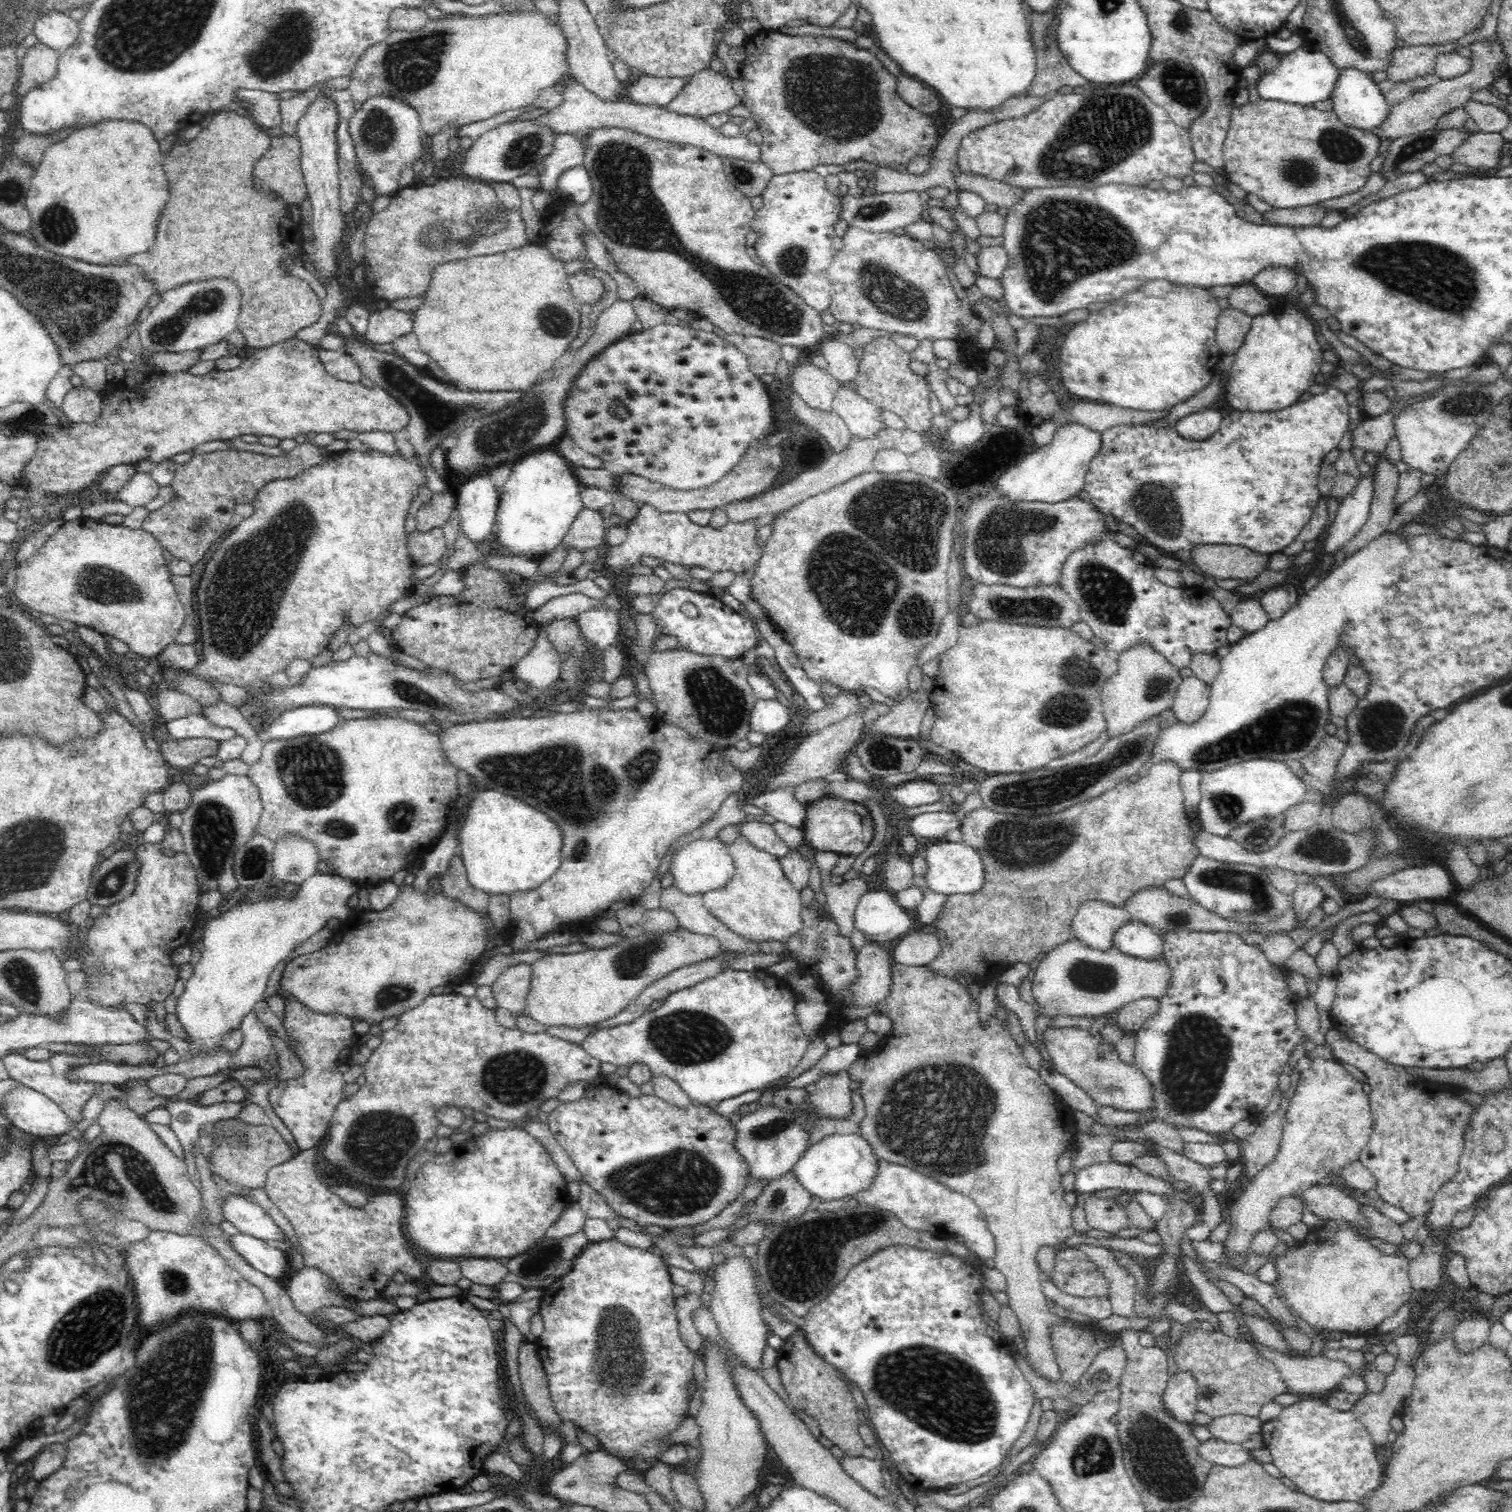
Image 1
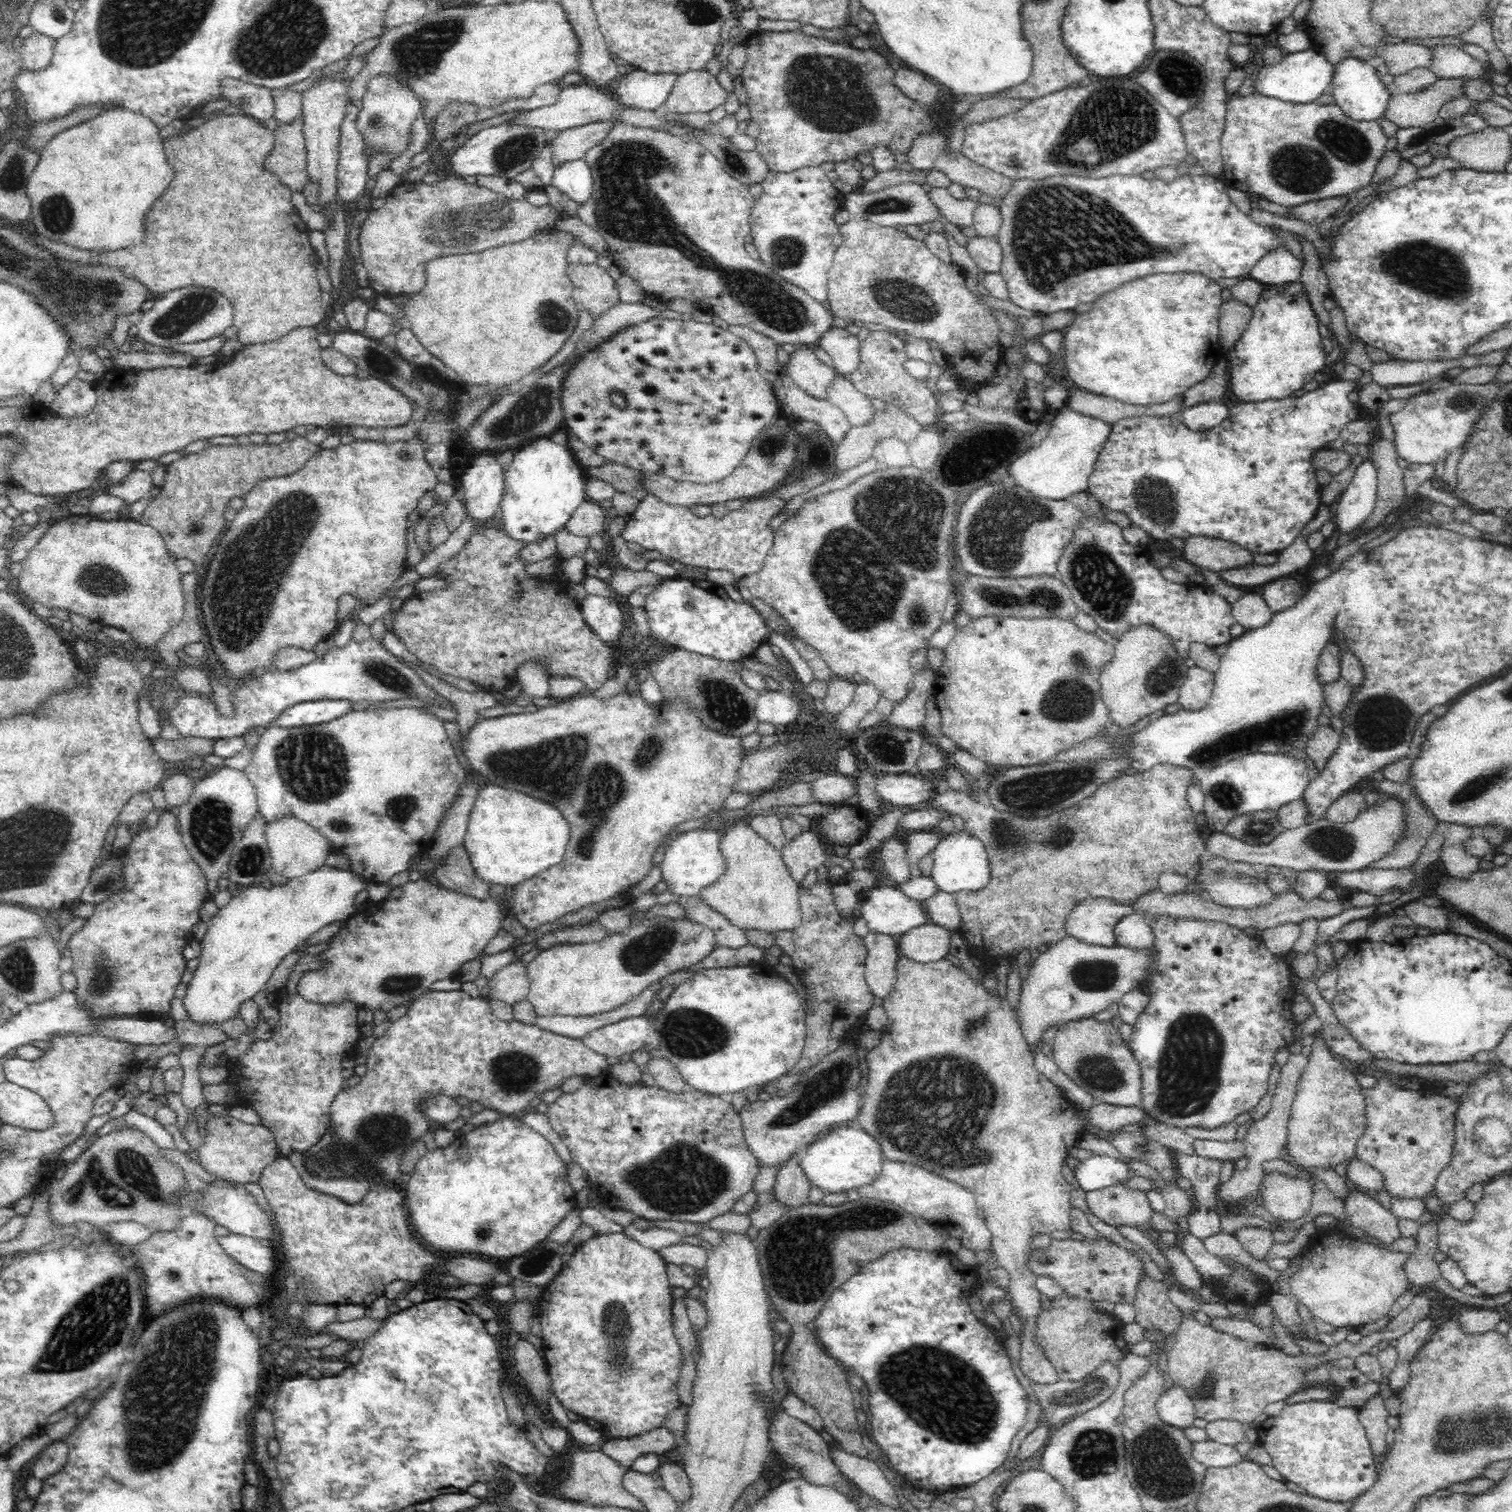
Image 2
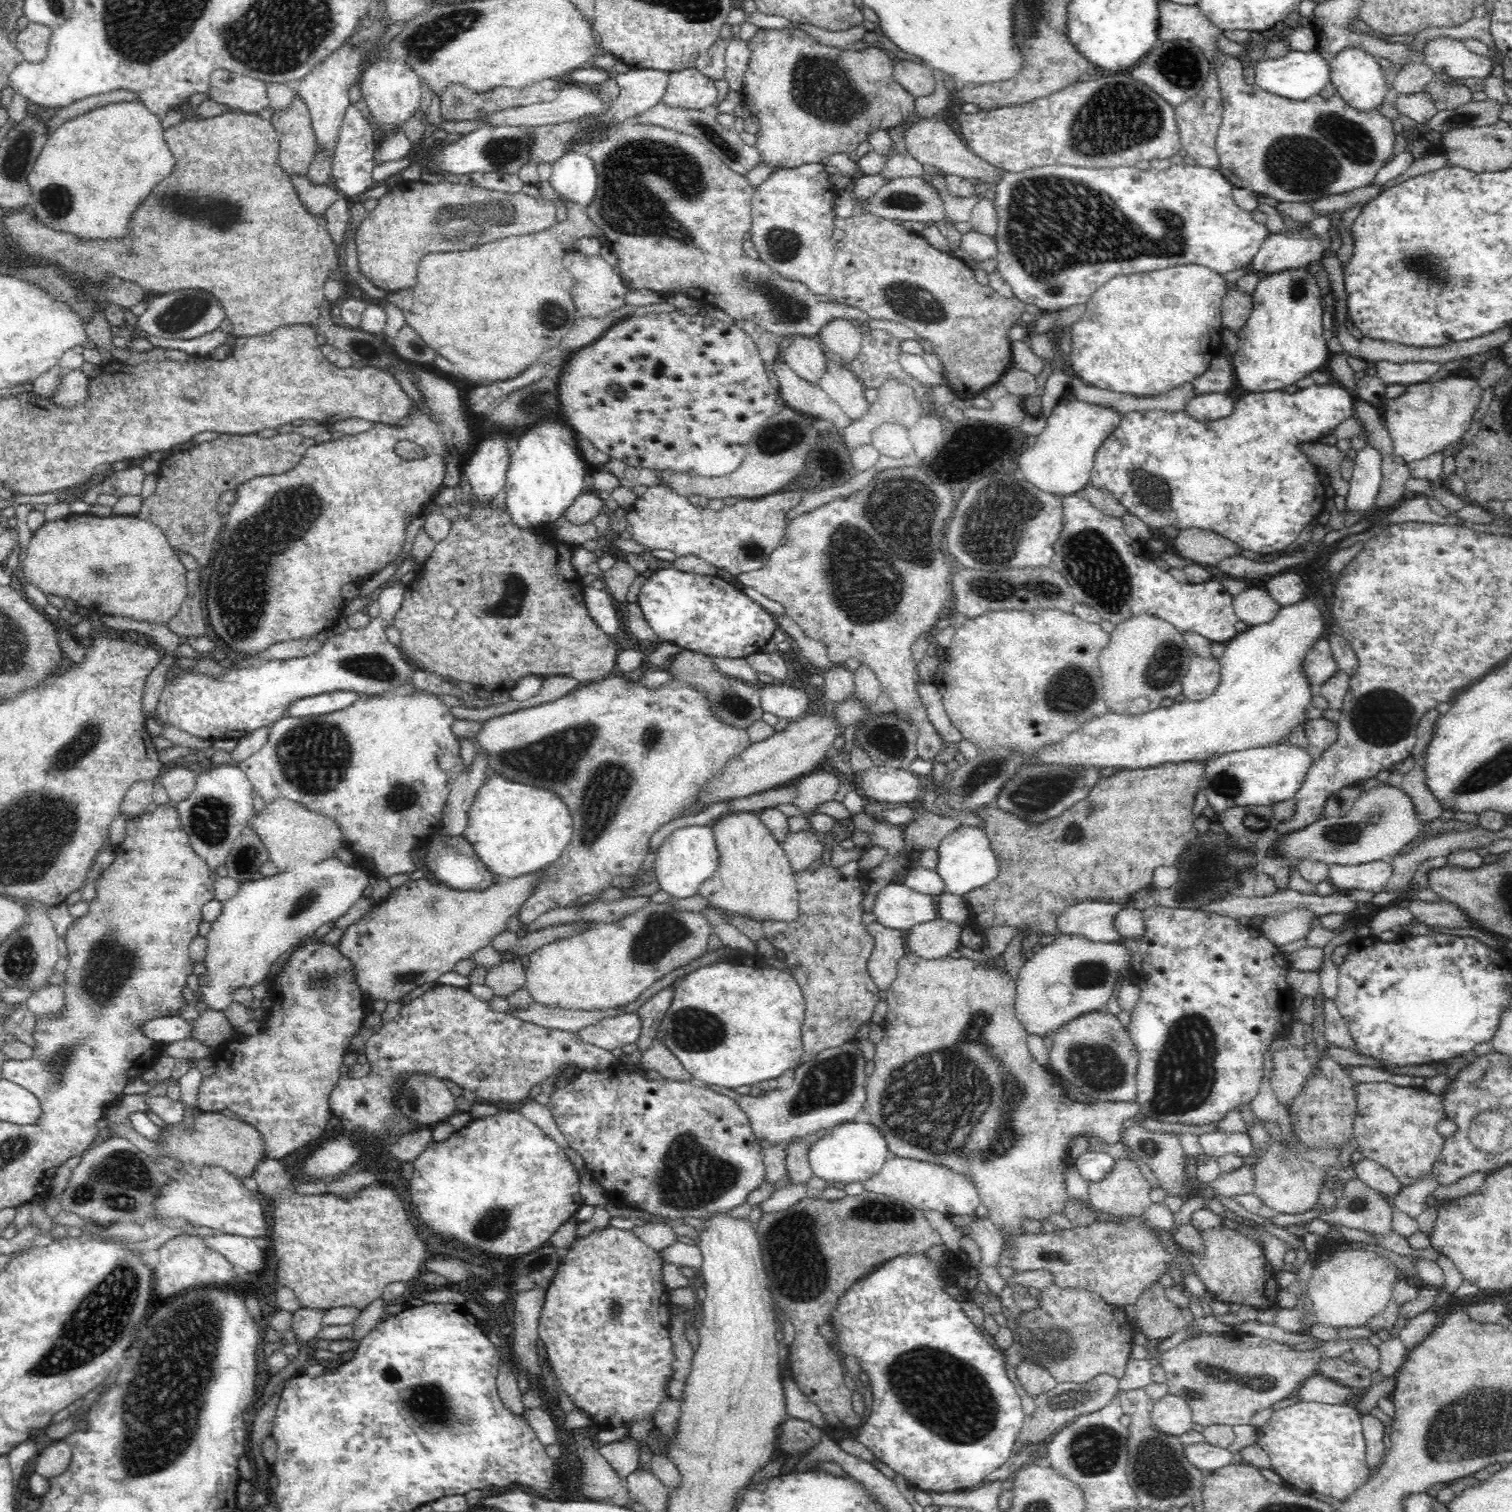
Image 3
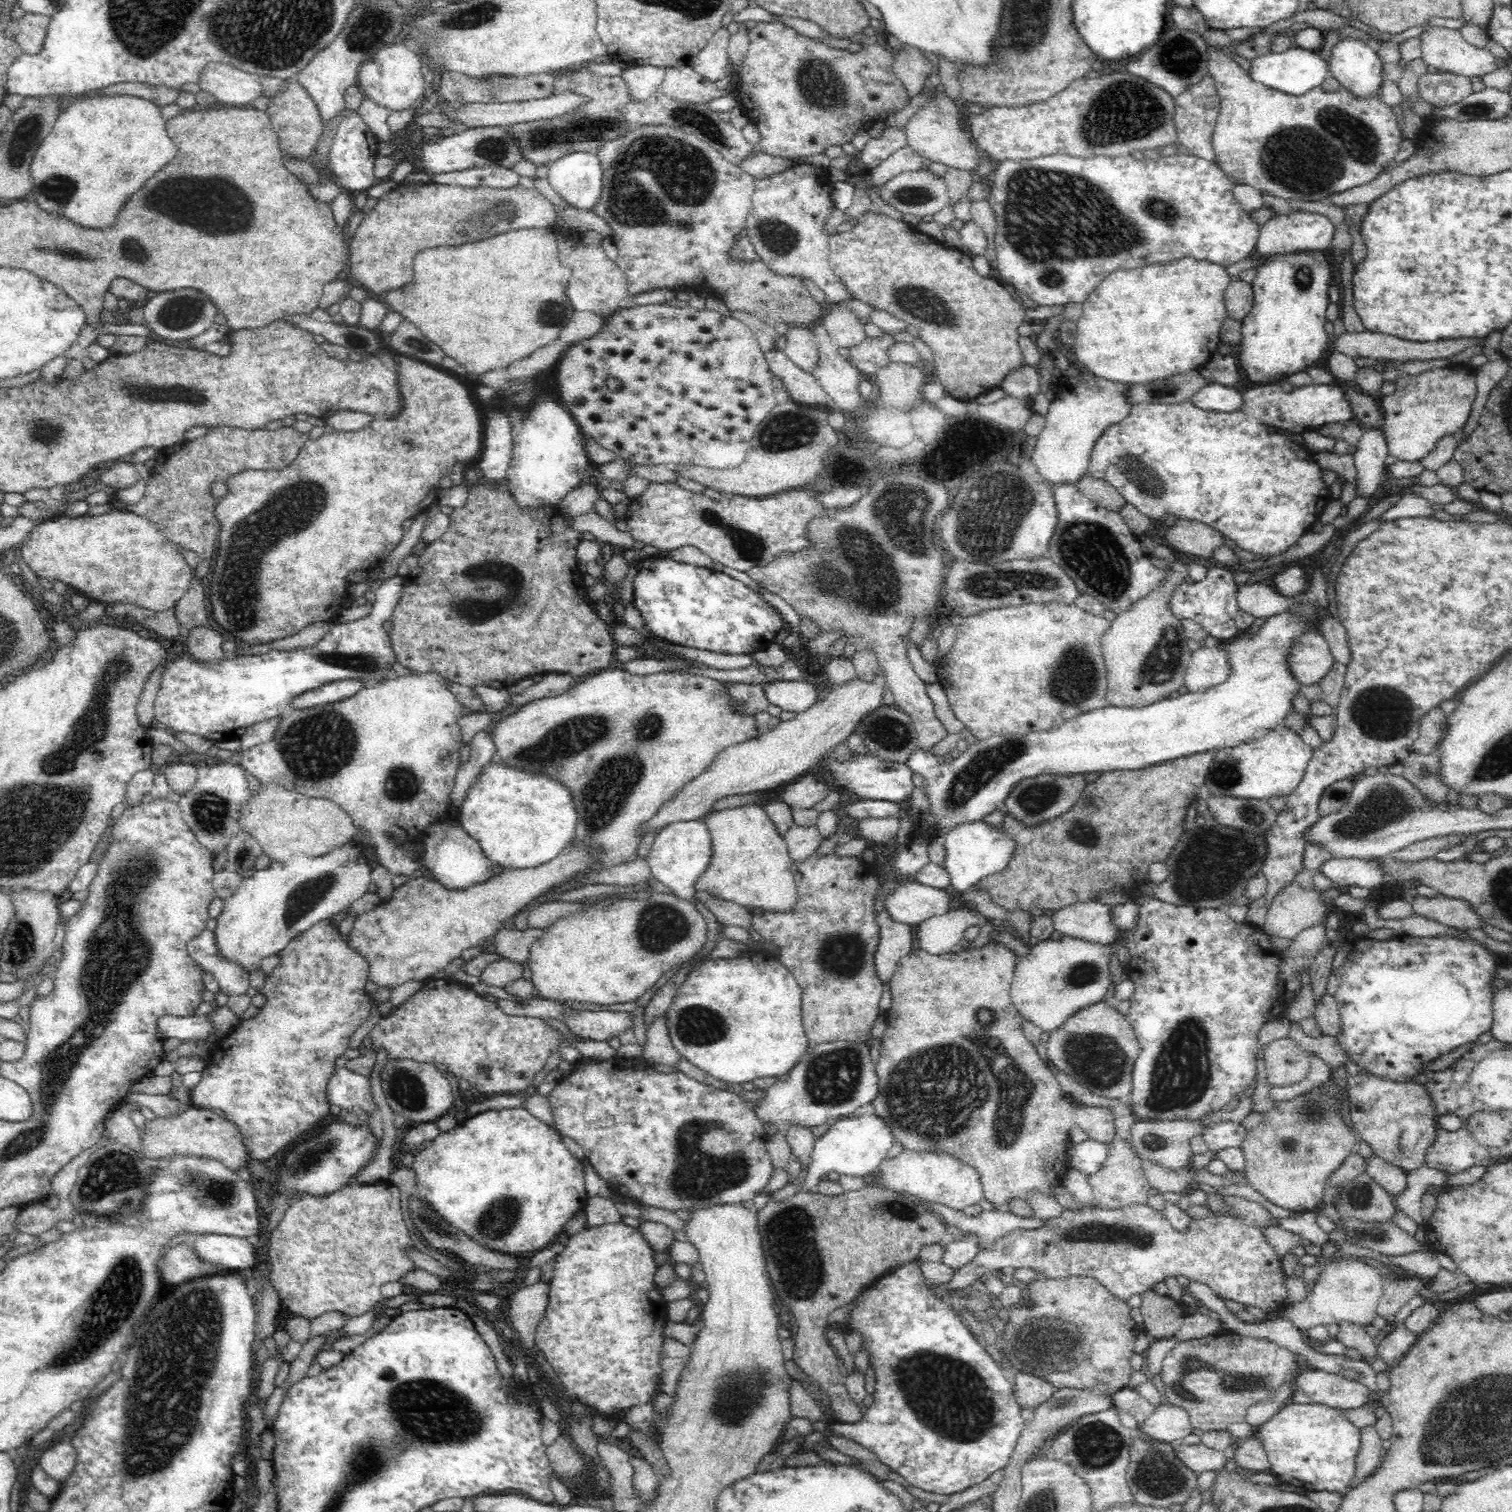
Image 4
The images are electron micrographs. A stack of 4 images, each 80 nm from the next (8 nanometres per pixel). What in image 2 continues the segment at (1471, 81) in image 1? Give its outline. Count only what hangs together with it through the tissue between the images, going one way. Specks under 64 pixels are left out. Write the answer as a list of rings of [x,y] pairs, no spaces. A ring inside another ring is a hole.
[[[1438,79],[1435,84],[1415,94],[1394,94],[1389,101],[1389,106],[1386,108],[1386,117],[1396,123],[1398,128],[1422,126],[1432,119],[1438,118],[1440,106],[1446,100],[1452,100],[1454,96],[1465,94],[1464,84],[1467,81],[1468,79]]]

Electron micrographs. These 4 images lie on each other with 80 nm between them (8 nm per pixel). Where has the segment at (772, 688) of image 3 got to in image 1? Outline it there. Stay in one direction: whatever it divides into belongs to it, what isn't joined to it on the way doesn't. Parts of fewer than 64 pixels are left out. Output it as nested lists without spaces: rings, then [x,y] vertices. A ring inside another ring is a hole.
[[[757,699],[750,716],[750,730],[770,737],[790,722],[790,708],[780,700]]]

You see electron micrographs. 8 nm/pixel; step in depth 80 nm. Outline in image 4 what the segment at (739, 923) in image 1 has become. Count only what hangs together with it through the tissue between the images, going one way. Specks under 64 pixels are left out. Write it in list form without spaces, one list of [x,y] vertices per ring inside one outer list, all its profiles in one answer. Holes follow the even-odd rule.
[[[742,803],[702,816],[713,850],[708,868],[695,880],[695,890],[738,903],[741,907],[764,907],[787,911],[797,899],[797,886],[791,871],[792,858],[784,837],[776,829],[764,804]]]

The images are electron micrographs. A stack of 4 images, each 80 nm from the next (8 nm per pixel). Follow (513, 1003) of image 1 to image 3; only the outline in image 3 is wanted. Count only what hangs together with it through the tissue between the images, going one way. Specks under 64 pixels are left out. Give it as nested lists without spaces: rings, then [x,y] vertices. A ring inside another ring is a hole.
[[[502,961],[498,966],[487,970],[485,984],[496,996],[505,998],[526,987],[525,969],[520,961]]]

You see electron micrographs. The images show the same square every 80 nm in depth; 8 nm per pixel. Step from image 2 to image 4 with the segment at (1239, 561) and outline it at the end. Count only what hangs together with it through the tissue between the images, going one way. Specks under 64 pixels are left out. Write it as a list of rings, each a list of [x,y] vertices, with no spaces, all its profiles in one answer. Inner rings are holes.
[[[1176,517],[1172,526],[1164,526],[1164,538],[1166,542],[1184,555],[1212,558],[1212,550],[1218,546],[1224,546],[1224,536],[1198,520],[1185,520]]]

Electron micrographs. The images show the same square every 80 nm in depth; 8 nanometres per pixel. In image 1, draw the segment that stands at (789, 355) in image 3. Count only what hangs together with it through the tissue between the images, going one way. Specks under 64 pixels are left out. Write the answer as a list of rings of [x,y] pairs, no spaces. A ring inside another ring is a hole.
[[[808,356],[800,357],[798,364],[789,372],[789,376],[790,384],[800,399],[812,407],[832,410],[832,397],[840,382],[828,369],[818,368]]]

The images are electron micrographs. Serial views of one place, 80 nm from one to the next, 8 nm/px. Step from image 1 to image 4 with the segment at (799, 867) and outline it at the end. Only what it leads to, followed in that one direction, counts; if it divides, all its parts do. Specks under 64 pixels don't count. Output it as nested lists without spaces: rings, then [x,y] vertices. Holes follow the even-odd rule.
[[[794,823],[783,837],[792,861],[808,858],[822,841],[822,835],[816,825],[800,826]]]

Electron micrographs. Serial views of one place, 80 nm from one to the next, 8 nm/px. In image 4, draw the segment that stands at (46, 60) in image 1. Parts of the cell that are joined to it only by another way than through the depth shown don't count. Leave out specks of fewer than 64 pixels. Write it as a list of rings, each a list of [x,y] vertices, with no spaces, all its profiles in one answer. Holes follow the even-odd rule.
[[[24,11],[22,18],[14,18],[12,22],[16,24],[14,32],[8,33],[19,45],[22,53],[39,53],[48,32],[48,15]]]

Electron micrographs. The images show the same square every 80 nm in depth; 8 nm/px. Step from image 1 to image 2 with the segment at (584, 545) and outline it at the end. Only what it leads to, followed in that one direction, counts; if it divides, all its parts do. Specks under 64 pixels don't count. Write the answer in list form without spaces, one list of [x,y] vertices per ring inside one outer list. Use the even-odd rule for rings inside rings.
[[[584,498],[574,509],[570,520],[565,525],[573,534],[590,535],[591,538],[606,529],[606,512],[600,506],[590,499]]]

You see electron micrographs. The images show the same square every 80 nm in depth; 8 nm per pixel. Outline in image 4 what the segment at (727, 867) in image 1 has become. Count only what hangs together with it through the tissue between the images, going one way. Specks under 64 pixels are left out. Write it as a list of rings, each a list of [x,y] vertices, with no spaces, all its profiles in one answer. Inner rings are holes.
[[[701,818],[689,821],[672,821],[658,829],[646,856],[651,876],[666,891],[680,895],[682,899],[694,900],[695,880],[708,868],[713,850],[707,826]]]

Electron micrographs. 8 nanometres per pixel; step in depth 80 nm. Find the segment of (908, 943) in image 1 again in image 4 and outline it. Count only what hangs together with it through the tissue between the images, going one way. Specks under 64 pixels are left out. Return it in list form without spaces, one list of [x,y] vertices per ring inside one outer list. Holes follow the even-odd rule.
[[[964,903],[961,907],[936,915],[918,924],[915,940],[918,948],[934,955],[950,952],[963,938],[965,930],[972,925],[986,924],[988,919],[972,906]]]

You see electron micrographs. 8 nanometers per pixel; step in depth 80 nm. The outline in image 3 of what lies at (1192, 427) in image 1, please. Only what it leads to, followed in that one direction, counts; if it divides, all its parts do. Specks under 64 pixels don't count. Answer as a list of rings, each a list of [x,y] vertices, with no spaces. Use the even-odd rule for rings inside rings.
[[[1208,391],[1194,395],[1186,404],[1186,411],[1196,419],[1217,419],[1230,416],[1234,410],[1234,396],[1226,392]]]

